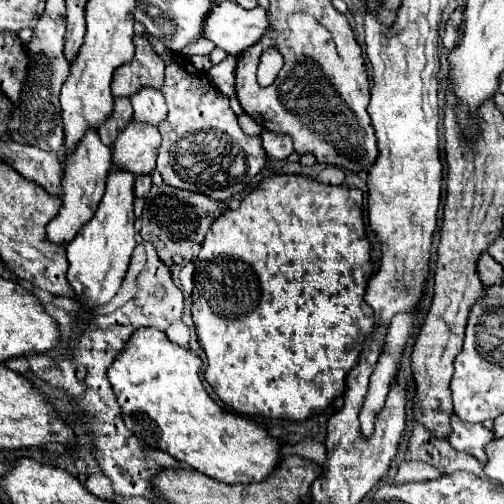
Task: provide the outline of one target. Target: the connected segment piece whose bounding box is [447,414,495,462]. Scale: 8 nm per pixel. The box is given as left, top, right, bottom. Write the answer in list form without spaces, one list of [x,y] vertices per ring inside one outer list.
[[[455,414],[451,416],[451,434],[449,434],[449,442],[455,450],[467,452],[471,456],[475,456],[479,462],[485,462],[485,452],[483,448],[495,438],[495,434],[491,430],[487,430],[483,424],[469,424],[469,422],[461,422],[461,418],[455,418]]]

